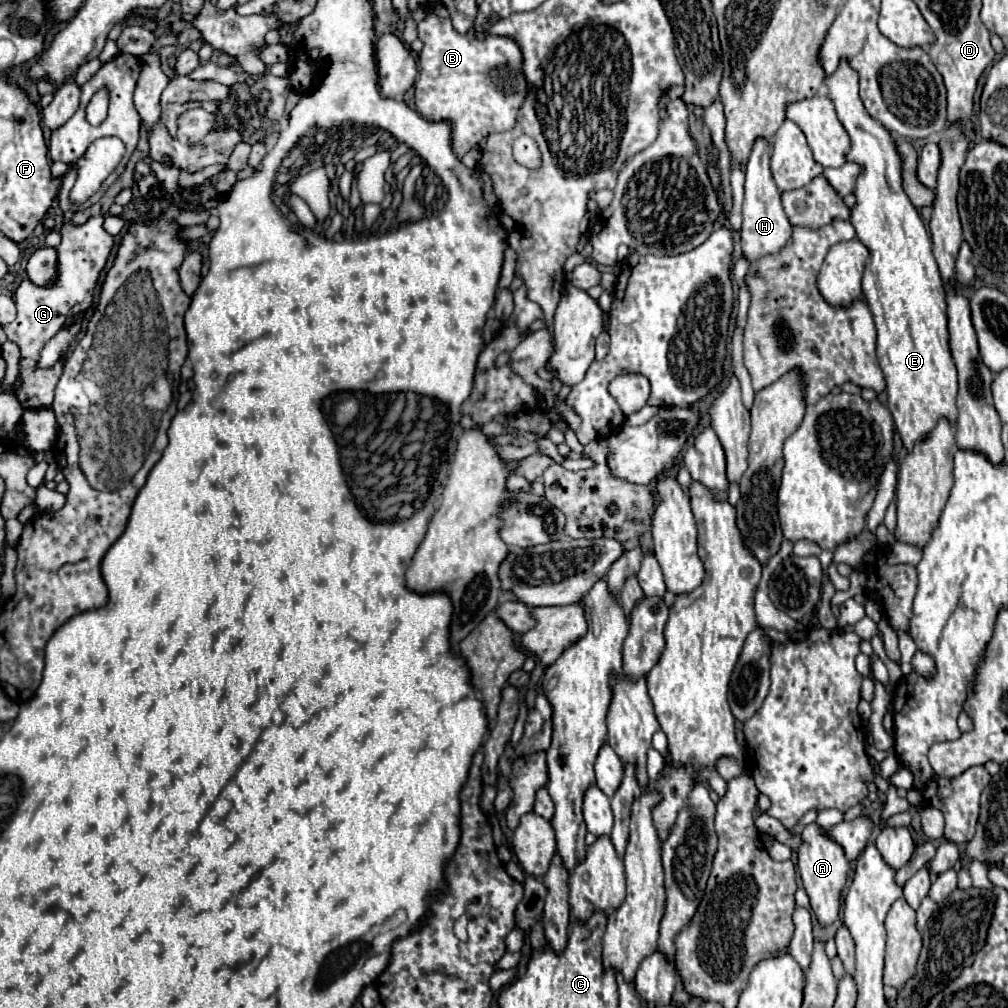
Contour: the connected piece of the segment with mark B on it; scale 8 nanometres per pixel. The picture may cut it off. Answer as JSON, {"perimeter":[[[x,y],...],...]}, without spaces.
{"perimeter":[[[430,8],[418,32],[424,48],[418,56],[420,72],[414,84],[416,108],[428,122],[452,122],[452,152],[462,158],[488,134],[512,130],[520,100],[528,92],[516,42],[484,32],[460,36],[452,30],[450,18],[438,18]]]}

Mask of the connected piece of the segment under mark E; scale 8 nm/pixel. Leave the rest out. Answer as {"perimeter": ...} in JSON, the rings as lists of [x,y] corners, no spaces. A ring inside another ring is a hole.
{"perimeter":[[[842,60],[836,72],[828,74],[824,82],[838,120],[852,142],[846,158],[862,166],[856,180],[856,206],[852,208],[850,222],[856,228],[858,240],[870,252],[862,292],[876,324],[876,352],[886,378],[888,408],[910,452],[942,416],[956,424],[956,366],[948,348],[944,284],[932,256],[932,240],[926,226],[902,190],[902,156],[896,140],[866,112],[858,96],[856,70]]]}

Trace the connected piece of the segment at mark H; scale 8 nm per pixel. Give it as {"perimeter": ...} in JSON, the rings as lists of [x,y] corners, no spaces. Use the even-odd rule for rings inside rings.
{"perimeter":[[[758,138],[754,142],[752,154],[746,162],[746,184],[744,184],[744,206],[742,206],[742,252],[746,258],[758,260],[760,256],[766,256],[768,252],[778,252],[788,240],[792,238],[792,224],[788,222],[782,204],[780,204],[780,192],[776,188],[776,182],[770,174],[770,142],[766,138]]]}

